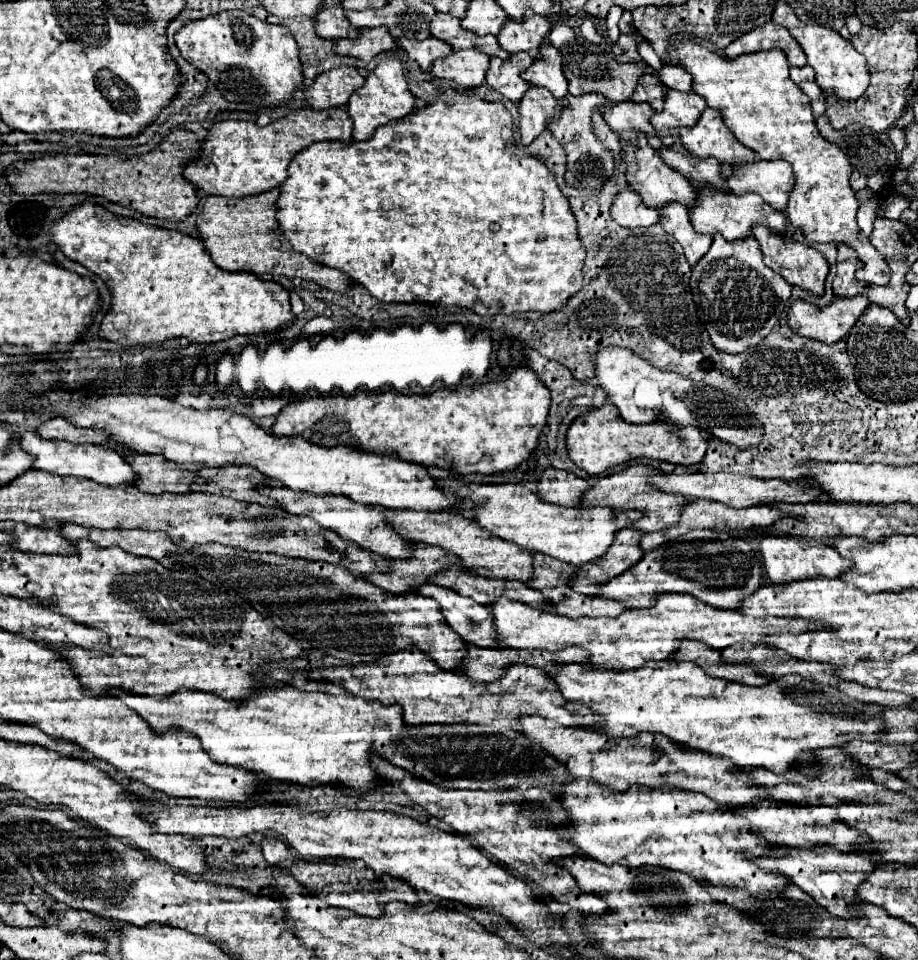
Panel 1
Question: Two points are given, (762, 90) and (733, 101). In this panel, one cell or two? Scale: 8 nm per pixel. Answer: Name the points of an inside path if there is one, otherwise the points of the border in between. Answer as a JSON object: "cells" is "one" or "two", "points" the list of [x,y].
{"cells":"one","points":[[736,90]]}

